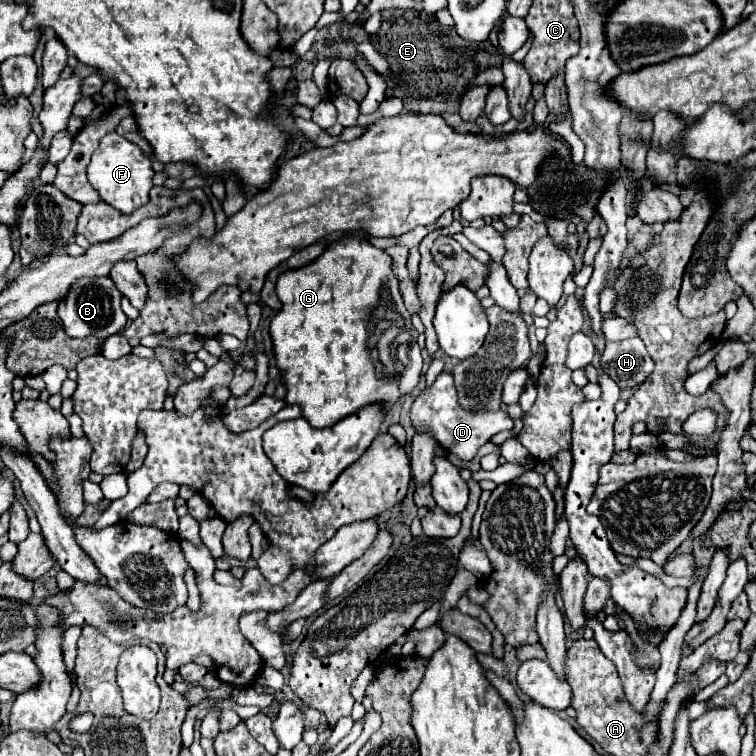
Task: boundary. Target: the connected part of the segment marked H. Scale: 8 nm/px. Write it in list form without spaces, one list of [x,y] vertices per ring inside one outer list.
[[[640,338],[622,342],[606,342],[602,354],[602,368],[622,388],[636,390],[654,370],[654,362]]]

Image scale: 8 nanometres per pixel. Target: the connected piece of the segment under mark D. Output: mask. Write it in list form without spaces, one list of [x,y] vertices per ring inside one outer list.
[[[442,372],[442,374],[438,374],[436,382],[430,388],[424,388],[422,394],[414,400],[410,418],[412,418],[412,424],[416,430],[432,428],[432,434],[440,442],[442,448],[456,454],[462,462],[470,462],[476,456],[476,452],[480,450],[480,446],[490,442],[494,434],[502,432],[502,430],[510,430],[514,426],[514,422],[502,410],[484,412],[484,414],[464,412],[456,400],[458,400],[458,396],[456,396],[456,388],[454,388],[454,380],[452,380],[450,372]]]

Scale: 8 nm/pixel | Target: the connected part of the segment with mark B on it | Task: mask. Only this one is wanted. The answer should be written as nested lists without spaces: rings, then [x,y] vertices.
[[[80,278],[72,284],[68,290],[66,298],[60,300],[58,306],[58,316],[62,318],[64,332],[72,338],[86,338],[86,336],[96,336],[98,340],[106,340],[112,334],[118,334],[126,326],[126,314],[120,308],[122,294],[116,290],[112,278]]]

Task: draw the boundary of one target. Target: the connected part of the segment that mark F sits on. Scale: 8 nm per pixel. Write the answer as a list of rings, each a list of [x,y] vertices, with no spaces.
[[[116,132],[106,134],[100,140],[100,146],[92,154],[88,166],[88,180],[98,190],[100,198],[124,214],[130,214],[136,208],[148,204],[148,194],[154,186],[152,178],[154,178],[152,160],[134,142],[118,136]]]

